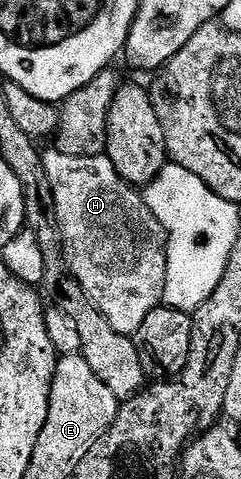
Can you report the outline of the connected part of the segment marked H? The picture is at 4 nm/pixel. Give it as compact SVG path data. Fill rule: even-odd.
M49 148L42 153L42 162L54 196L51 209L63 236L67 268L109 322L147 320L147 312L165 301L169 237L155 212L147 208L144 193L123 180L104 154L67 156Z

